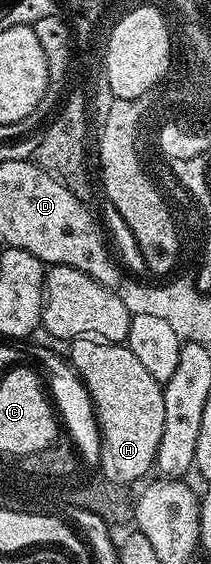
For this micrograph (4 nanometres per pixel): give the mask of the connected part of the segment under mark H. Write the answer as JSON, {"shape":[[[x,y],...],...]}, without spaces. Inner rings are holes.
{"shape":[[[91,336],[83,338],[71,339],[70,346],[72,346],[72,358],[70,357],[70,365],[77,374],[80,375],[80,381],[84,383],[88,394],[92,397],[92,409],[96,412],[96,423],[100,425],[100,461],[98,463],[99,472],[105,479],[115,484],[121,482],[136,482],[139,478],[147,479],[150,471],[156,465],[156,453],[158,452],[158,440],[162,440],[162,420],[164,419],[164,391],[161,383],[154,380],[154,376],[150,376],[150,372],[146,372],[146,368],[138,361],[138,356],[134,356],[134,352],[130,352],[127,345],[113,344],[103,340],[97,340]]]}

